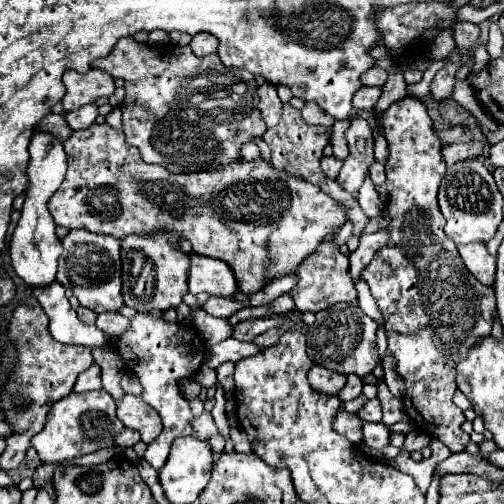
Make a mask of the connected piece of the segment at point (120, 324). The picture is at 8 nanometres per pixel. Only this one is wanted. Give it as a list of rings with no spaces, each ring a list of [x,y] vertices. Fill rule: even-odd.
[[[108,312],[108,314],[98,314],[96,326],[102,332],[106,332],[106,336],[120,336],[130,326],[130,320],[124,318],[122,314],[118,314],[118,312],[114,312],[114,314]]]

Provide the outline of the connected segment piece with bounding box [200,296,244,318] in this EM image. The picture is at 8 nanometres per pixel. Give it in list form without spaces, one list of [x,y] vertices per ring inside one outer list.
[[[210,296],[200,308],[206,312],[206,314],[214,314],[214,316],[224,316],[224,318],[228,318],[232,312],[236,312],[236,310],[240,310],[244,304],[242,302],[234,302],[234,300],[220,300],[220,298],[214,298],[214,296]]]

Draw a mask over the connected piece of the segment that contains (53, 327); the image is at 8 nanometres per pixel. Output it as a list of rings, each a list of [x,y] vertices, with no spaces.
[[[50,284],[46,288],[32,288],[32,296],[42,304],[46,316],[50,318],[50,334],[58,342],[66,344],[84,344],[100,346],[108,338],[95,325],[82,324],[76,316],[76,310],[70,306],[64,296],[62,284]]]

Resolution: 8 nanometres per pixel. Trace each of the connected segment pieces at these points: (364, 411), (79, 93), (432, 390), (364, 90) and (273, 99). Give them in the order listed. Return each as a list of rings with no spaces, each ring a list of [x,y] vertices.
[[[378,398],[366,400],[366,404],[358,410],[358,416],[360,416],[364,422],[380,422],[380,420],[382,420],[380,400],[378,400]]]
[[[94,68],[86,74],[70,70],[64,74],[62,80],[66,86],[66,94],[62,98],[62,106],[66,112],[90,104],[98,96],[110,96],[114,92],[114,78],[108,72],[100,72]]]
[[[406,96],[394,102],[380,116],[384,136],[390,148],[386,162],[386,188],[388,202],[384,210],[390,214],[390,244],[380,248],[374,254],[374,260],[362,270],[362,280],[370,286],[370,292],[378,304],[378,310],[384,316],[384,328],[388,336],[388,352],[396,360],[396,372],[406,382],[404,406],[410,420],[418,430],[428,432],[430,436],[440,438],[450,452],[464,452],[470,436],[460,430],[460,424],[466,420],[462,410],[454,406],[452,396],[456,392],[456,364],[466,358],[468,350],[478,344],[482,336],[490,334],[492,322],[496,318],[496,298],[490,286],[478,282],[462,264],[462,258],[456,250],[456,244],[444,234],[444,220],[436,202],[440,180],[446,172],[442,164],[442,144],[438,142],[432,120],[426,112],[426,106],[420,98]]]
[[[362,86],[356,94],[354,94],[354,108],[358,110],[370,110],[376,106],[380,98],[380,88],[368,88],[368,86]]]
[[[262,84],[258,88],[258,96],[260,96],[260,112],[262,112],[262,118],[266,122],[266,126],[276,126],[278,120],[280,120],[280,114],[282,114],[282,102],[276,94],[276,86],[272,84]]]

